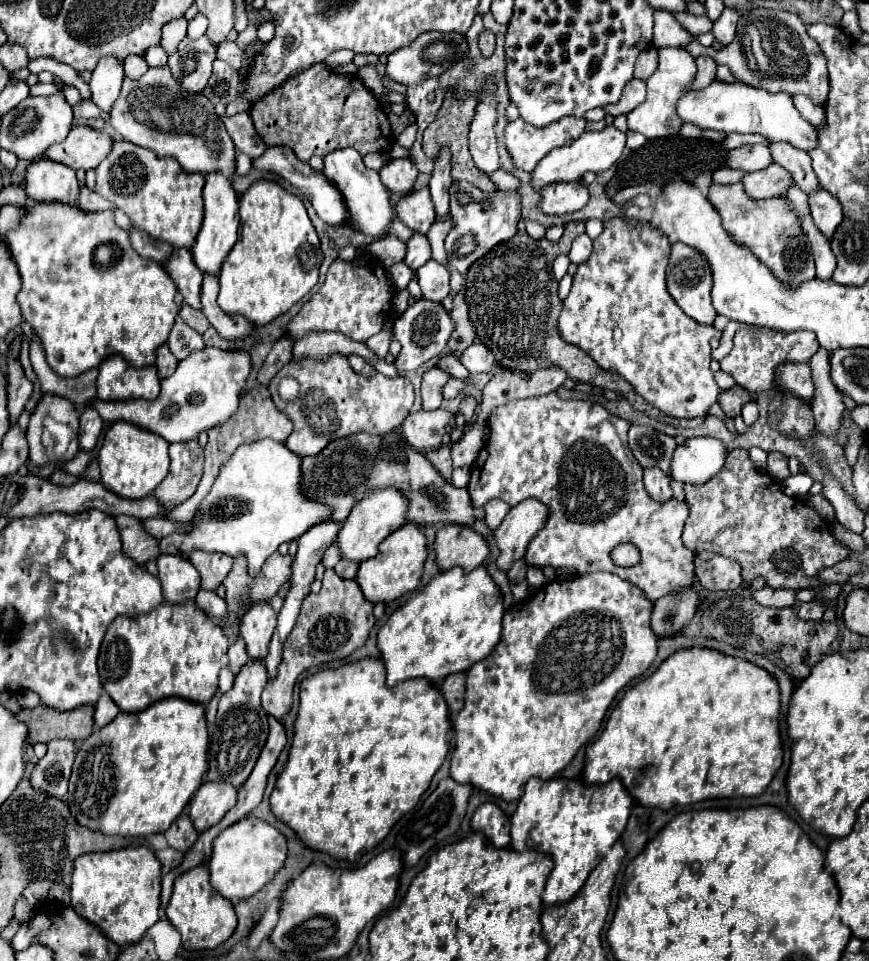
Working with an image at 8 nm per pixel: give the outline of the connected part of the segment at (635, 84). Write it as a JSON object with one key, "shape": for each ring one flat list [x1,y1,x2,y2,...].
{"shape":[[631,79,629,85,625,85,623,95,617,103,605,105,605,111,611,113,613,117,617,115,627,115,631,109,635,109,637,105,641,105,645,101,645,81,641,79]]}

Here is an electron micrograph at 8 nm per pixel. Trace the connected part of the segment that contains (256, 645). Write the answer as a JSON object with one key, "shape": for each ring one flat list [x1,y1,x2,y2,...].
{"shape":[[255,603,241,621,241,637,247,645,249,659,263,661,269,653,269,641,277,625,277,613,269,603]]}

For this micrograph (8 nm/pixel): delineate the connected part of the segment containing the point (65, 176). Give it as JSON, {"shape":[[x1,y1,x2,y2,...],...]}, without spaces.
{"shape":[[39,157,27,167,27,195,33,201,63,201,73,203,79,197,75,169]]}

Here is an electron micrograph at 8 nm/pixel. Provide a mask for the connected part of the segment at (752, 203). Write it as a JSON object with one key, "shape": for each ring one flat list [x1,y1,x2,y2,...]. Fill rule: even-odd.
{"shape":[[713,183,709,189,709,201,719,211,723,219,723,227,735,239,737,245,747,247,759,261,763,261,775,277,785,285,801,285,801,281,815,279,815,263,813,253,809,249,809,241,805,237,799,219,789,211,785,197,775,199,751,199,745,197,743,185,717,185]]}

